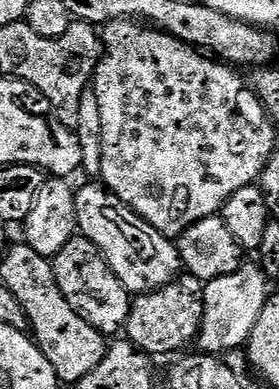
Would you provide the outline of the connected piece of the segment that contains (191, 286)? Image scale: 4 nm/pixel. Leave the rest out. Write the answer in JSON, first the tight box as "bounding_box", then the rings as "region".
{"bounding_box":[125,273,205,356],"region":[[[189,273],[170,282],[165,288],[138,295],[132,301],[129,320],[125,327],[126,341],[152,356],[171,354],[174,350],[186,351],[187,345],[199,337],[203,323],[203,288],[205,283]]]}

